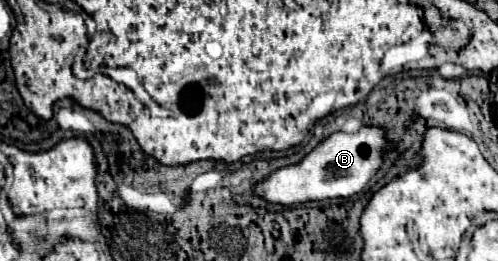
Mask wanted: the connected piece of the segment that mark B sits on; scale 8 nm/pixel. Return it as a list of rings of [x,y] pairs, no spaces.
[[[363,126],[355,134],[335,132],[325,138],[313,152],[309,152],[299,164],[281,168],[273,172],[265,182],[255,186],[255,194],[263,196],[267,202],[275,204],[297,204],[307,200],[327,200],[327,198],[347,198],[361,192],[371,176],[381,166],[381,156],[389,150],[383,128]]]

